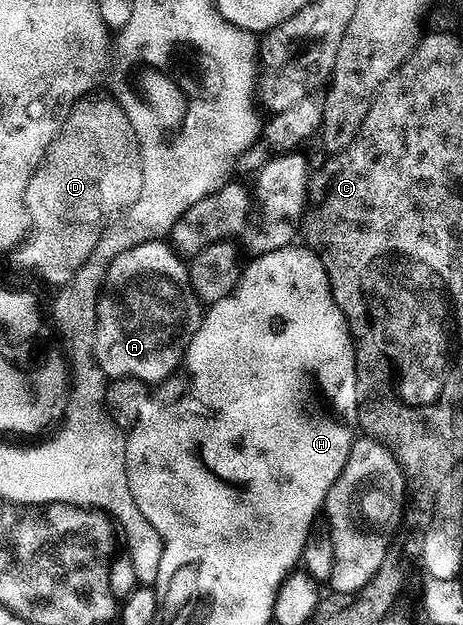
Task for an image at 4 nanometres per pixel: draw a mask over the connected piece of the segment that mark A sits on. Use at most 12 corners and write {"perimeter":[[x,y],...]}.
{"perimeter":[[147,241],[110,263],[92,352],[155,387],[205,306],[185,258]]}

